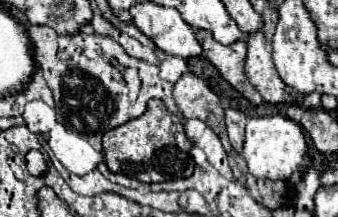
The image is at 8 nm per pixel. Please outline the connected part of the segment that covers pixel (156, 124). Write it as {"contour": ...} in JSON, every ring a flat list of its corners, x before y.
{"contour":[[149,100,147,112,143,116,113,128,103,136,105,164,109,170,147,184,191,176,195,170,191,148,193,144,187,138,183,124,165,108,161,100]]}

